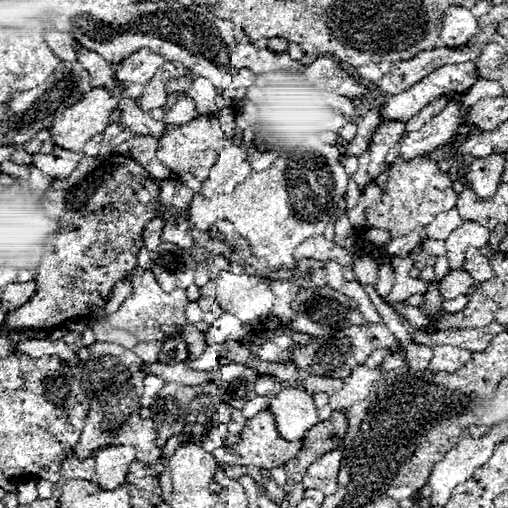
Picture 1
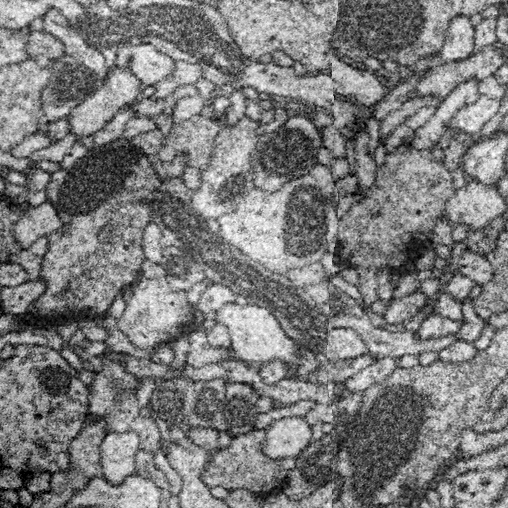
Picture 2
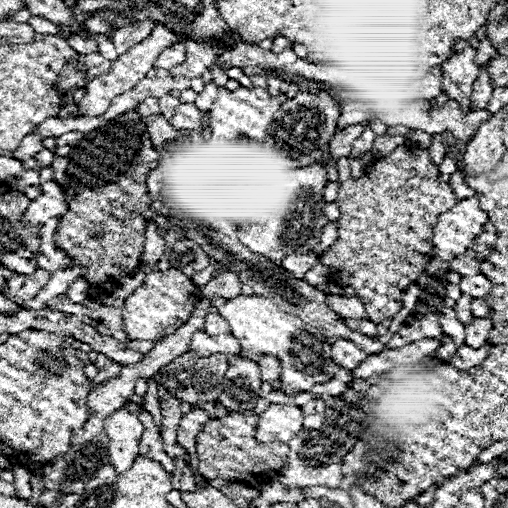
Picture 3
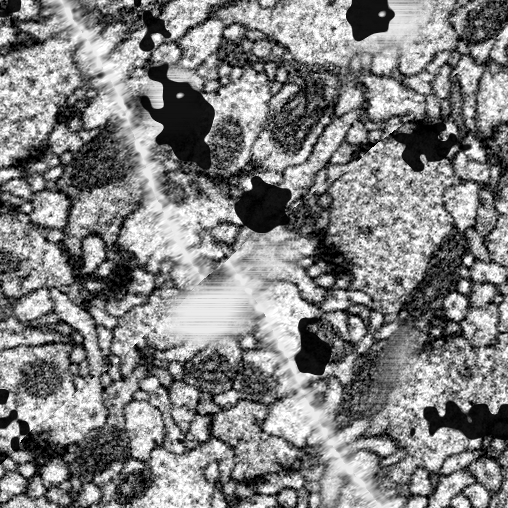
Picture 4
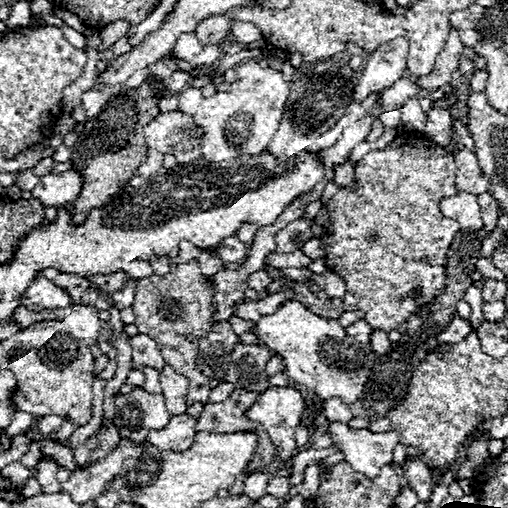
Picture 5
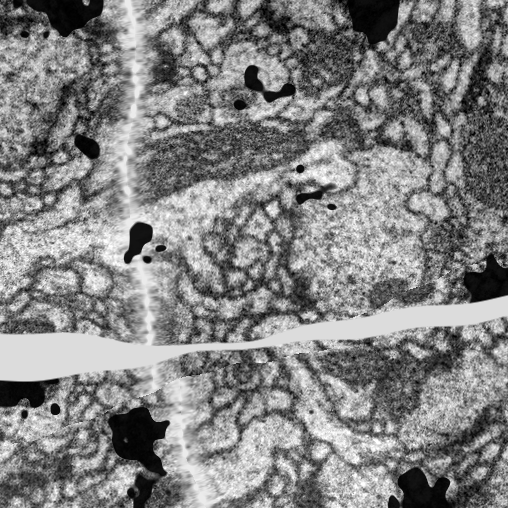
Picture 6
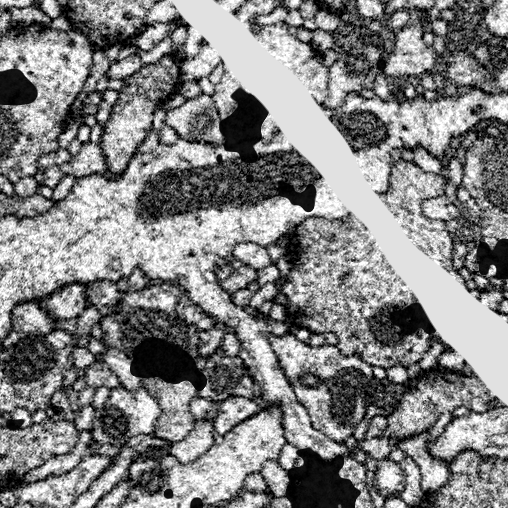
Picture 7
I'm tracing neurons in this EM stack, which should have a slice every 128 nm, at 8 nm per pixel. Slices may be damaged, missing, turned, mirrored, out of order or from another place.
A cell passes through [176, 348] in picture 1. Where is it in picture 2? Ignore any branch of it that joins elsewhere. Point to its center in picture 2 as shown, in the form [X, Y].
[165, 356]

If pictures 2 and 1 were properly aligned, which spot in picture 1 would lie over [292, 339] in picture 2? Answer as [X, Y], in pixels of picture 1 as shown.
[291, 315]

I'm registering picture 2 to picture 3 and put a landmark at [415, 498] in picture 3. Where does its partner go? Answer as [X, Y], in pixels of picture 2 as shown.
[414, 486]

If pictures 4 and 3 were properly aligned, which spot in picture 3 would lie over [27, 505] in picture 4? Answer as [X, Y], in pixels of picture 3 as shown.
[11, 507]

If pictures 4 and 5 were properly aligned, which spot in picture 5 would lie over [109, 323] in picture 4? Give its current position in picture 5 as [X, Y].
[129, 297]

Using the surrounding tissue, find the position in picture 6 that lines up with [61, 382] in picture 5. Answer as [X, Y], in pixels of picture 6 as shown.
[39, 421]

